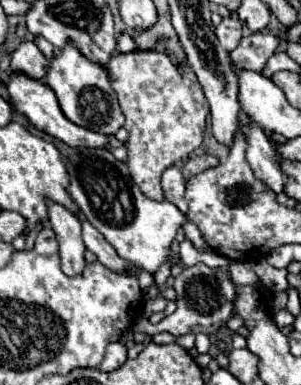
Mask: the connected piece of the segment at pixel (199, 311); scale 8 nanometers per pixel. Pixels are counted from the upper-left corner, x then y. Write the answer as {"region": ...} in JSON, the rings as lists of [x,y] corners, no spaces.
{"region":[[[204,263],[184,267],[184,271],[174,279],[174,291],[176,291],[176,311],[168,317],[164,317],[158,325],[132,325],[132,331],[140,331],[146,335],[156,335],[162,331],[168,331],[176,337],[186,333],[206,333],[212,335],[226,327],[226,321],[234,315],[234,303],[236,303],[236,285],[232,283],[228,275],[228,267],[216,267],[210,269]]]}

